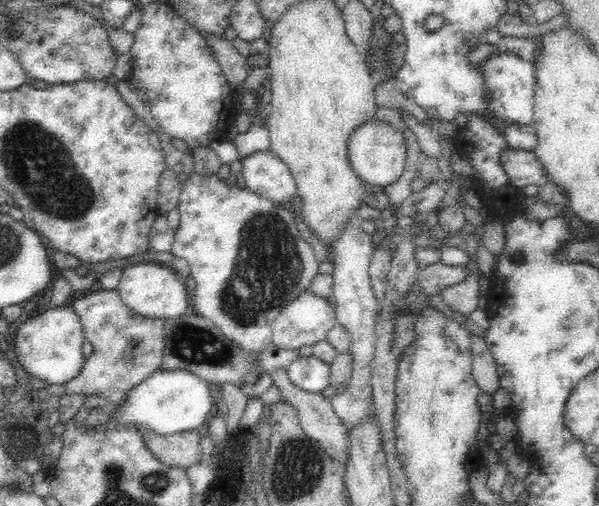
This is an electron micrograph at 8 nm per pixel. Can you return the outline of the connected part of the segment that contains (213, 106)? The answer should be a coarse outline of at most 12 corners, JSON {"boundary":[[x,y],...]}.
{"boundary":[[167,2],[141,11],[125,80],[172,139],[223,139],[221,66]]}

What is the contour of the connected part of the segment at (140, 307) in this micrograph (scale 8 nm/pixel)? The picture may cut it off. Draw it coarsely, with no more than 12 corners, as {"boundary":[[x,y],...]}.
{"boundary":[[136,263],[117,288],[136,315],[172,320],[192,311],[175,268]]}

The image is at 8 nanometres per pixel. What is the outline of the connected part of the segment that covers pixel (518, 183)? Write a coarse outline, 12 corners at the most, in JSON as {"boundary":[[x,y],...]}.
{"boundary":[[507,146],[498,154],[514,187],[547,184],[532,151]]}

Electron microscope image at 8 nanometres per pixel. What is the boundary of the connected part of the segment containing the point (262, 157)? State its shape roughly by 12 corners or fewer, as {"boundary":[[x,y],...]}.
{"boundary":[[269,150],[240,160],[246,187],[277,205],[297,195],[291,170]]}

